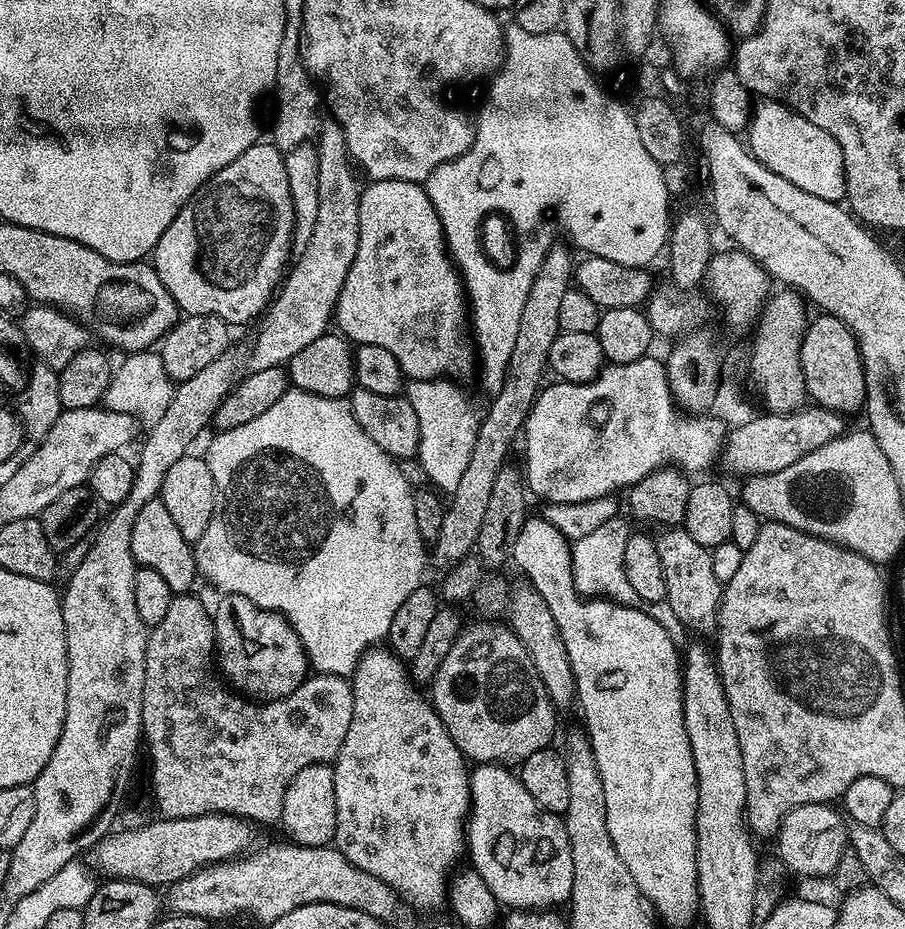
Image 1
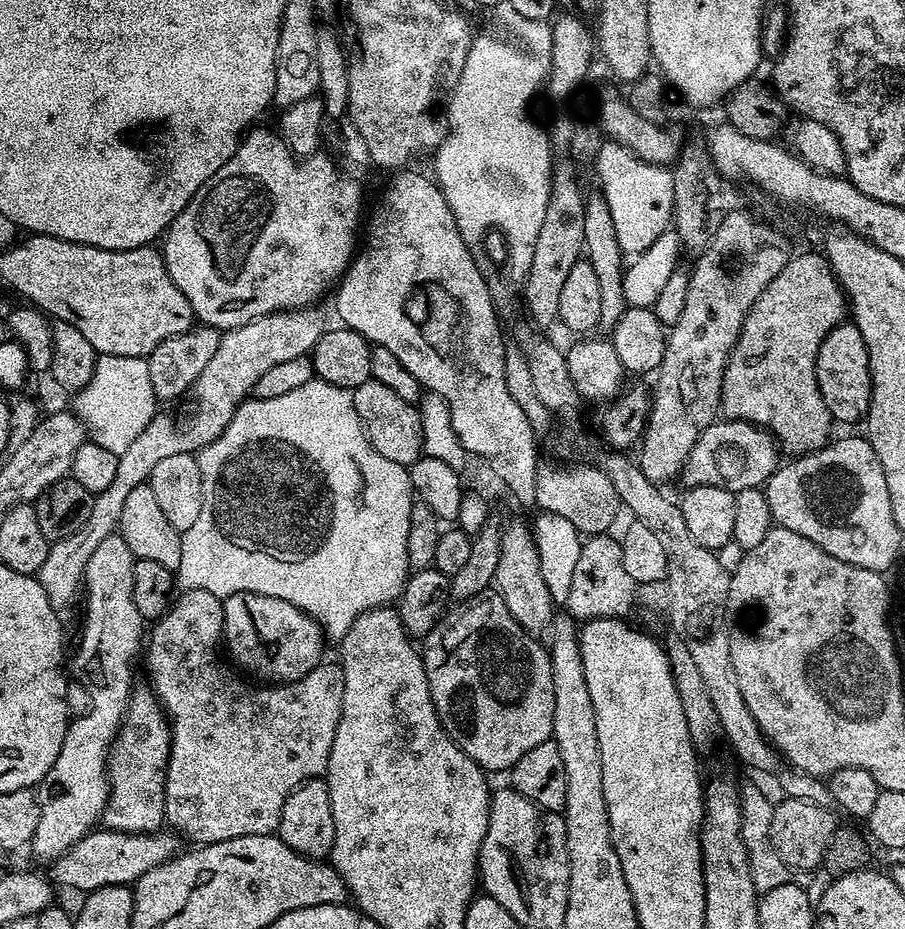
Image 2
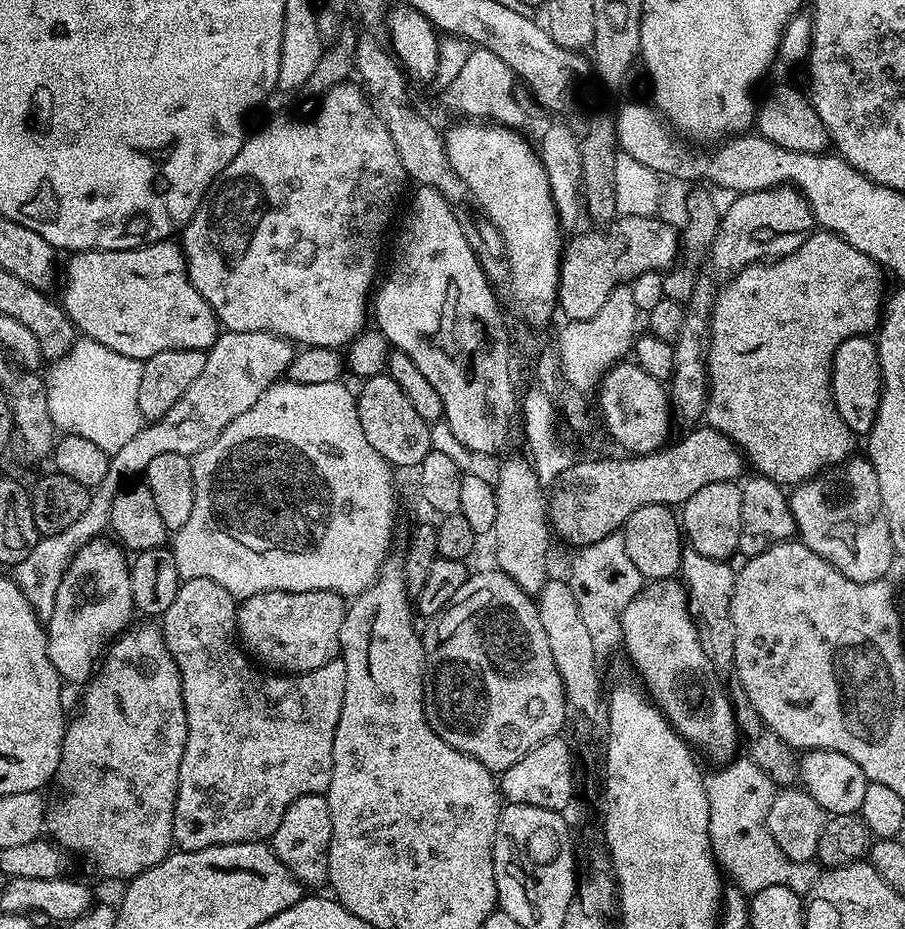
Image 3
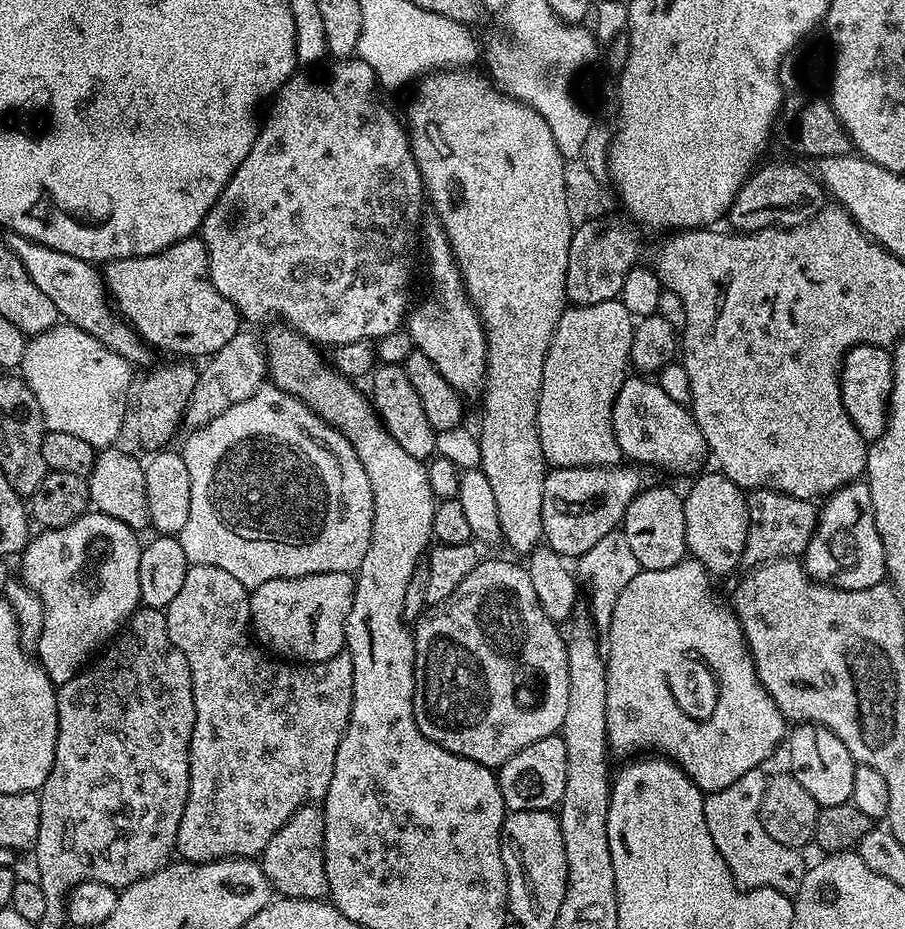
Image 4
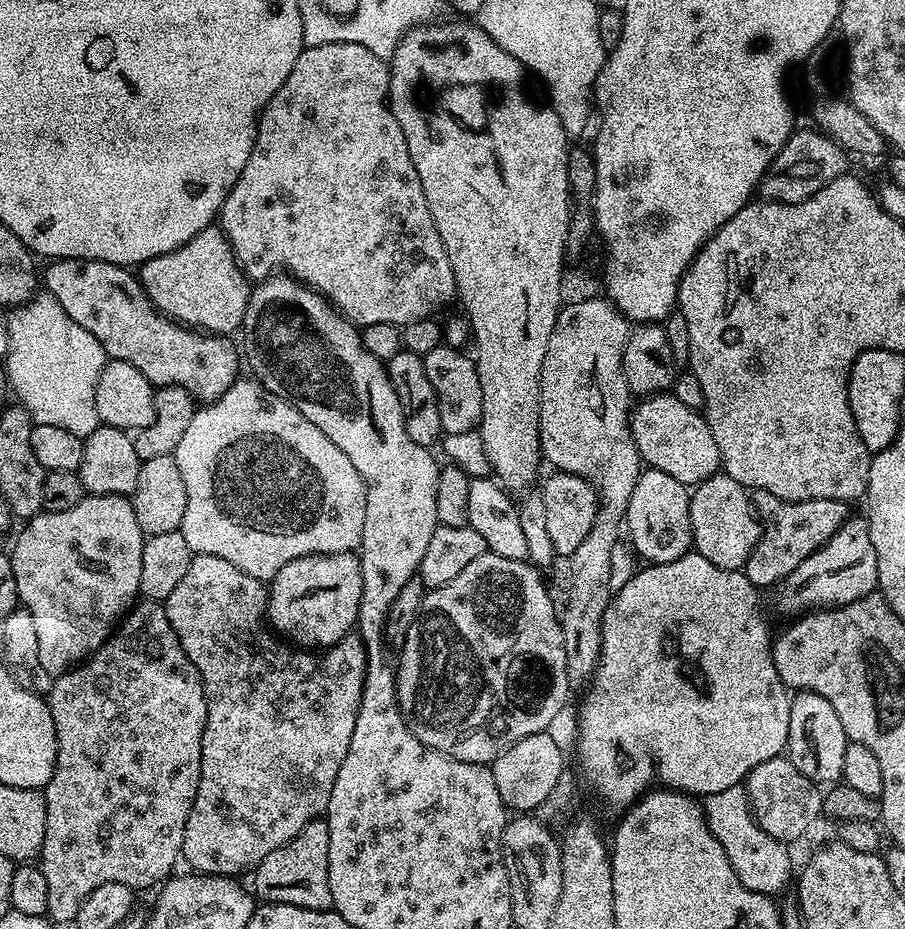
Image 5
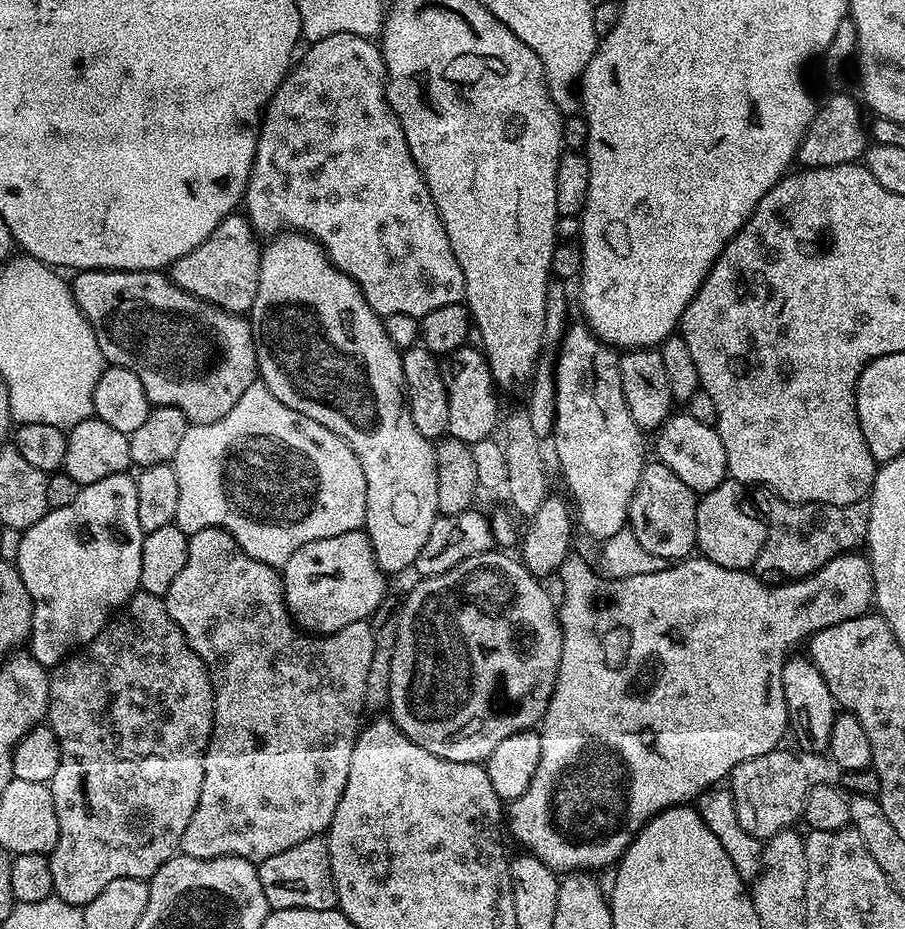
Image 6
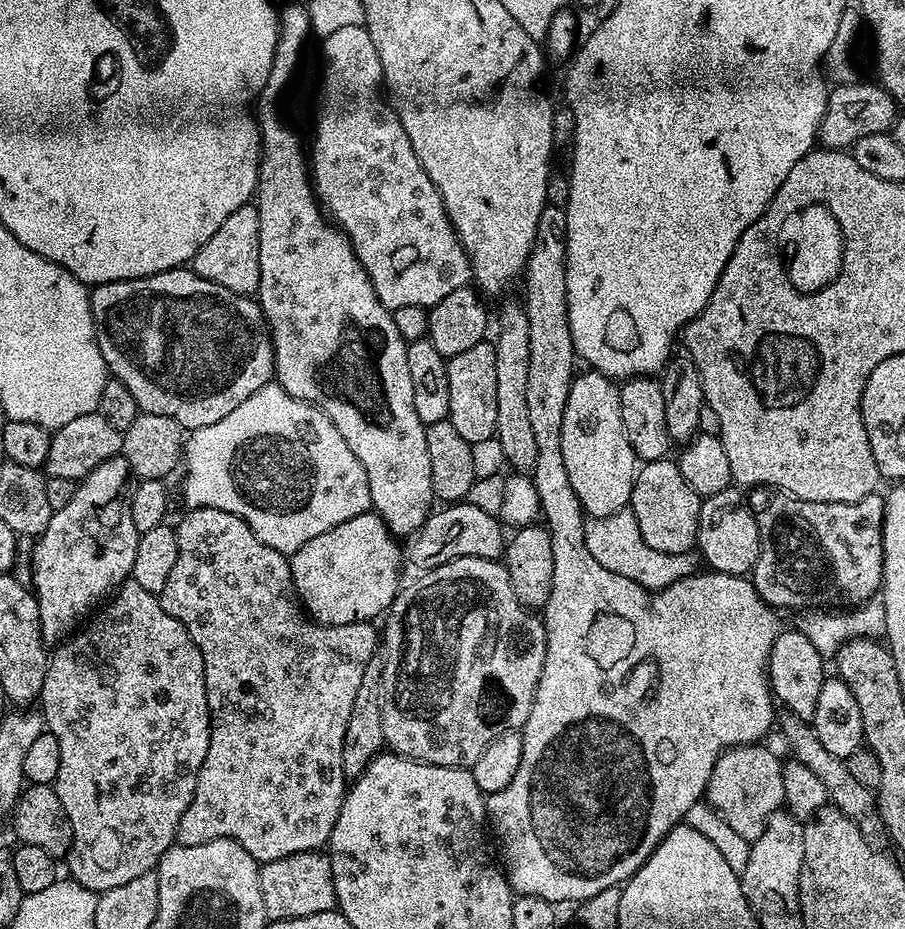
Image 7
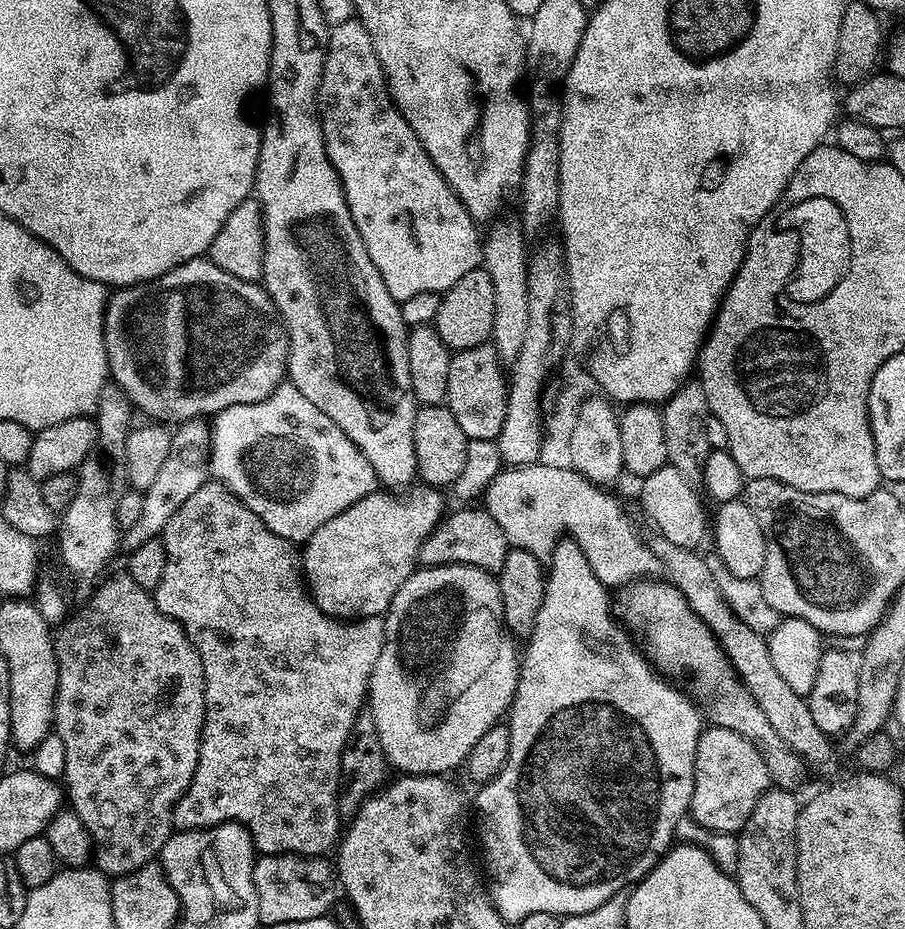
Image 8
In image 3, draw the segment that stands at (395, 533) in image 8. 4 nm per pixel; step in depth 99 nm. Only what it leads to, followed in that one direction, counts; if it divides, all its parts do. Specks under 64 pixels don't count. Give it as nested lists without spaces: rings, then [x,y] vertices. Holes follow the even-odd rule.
[[[328,590],[253,592],[239,601],[236,630],[243,647],[265,669],[280,674],[299,674],[318,670],[318,666],[326,666],[326,662],[340,656],[340,631],[345,611],[345,597]]]

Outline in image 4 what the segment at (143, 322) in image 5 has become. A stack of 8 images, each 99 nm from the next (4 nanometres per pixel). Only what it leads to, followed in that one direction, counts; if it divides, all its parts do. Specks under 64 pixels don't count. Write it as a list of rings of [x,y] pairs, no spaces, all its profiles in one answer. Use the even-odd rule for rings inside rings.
[[[9,235],[7,242],[10,250],[18,254],[18,262],[26,266],[30,282],[34,282],[34,286],[38,286],[38,290],[42,290],[42,294],[46,294],[50,302],[54,302],[54,306],[67,323],[78,326],[86,334],[98,338],[109,350],[133,366],[148,366],[153,363],[153,349],[141,340],[140,335],[123,316],[114,311],[108,290],[104,286],[101,269],[95,263],[74,258],[70,254],[62,254],[62,250],[42,246],[38,242],[27,240],[25,236]]]

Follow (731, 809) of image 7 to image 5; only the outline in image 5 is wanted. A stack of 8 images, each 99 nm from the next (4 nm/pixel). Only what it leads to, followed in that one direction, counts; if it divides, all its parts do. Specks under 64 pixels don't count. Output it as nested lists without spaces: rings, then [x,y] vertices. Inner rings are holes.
[[[781,754],[754,766],[746,781],[748,797],[754,818],[770,838],[793,842],[808,832],[808,827],[822,812],[822,792],[814,781],[806,778],[798,766],[791,764],[787,755]]]

